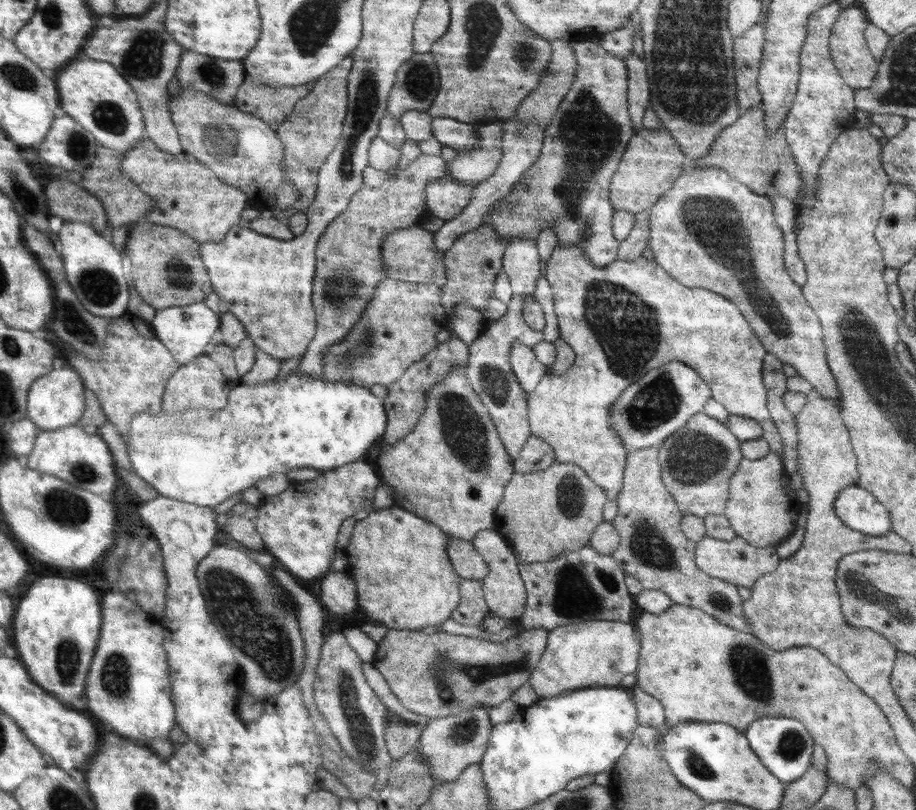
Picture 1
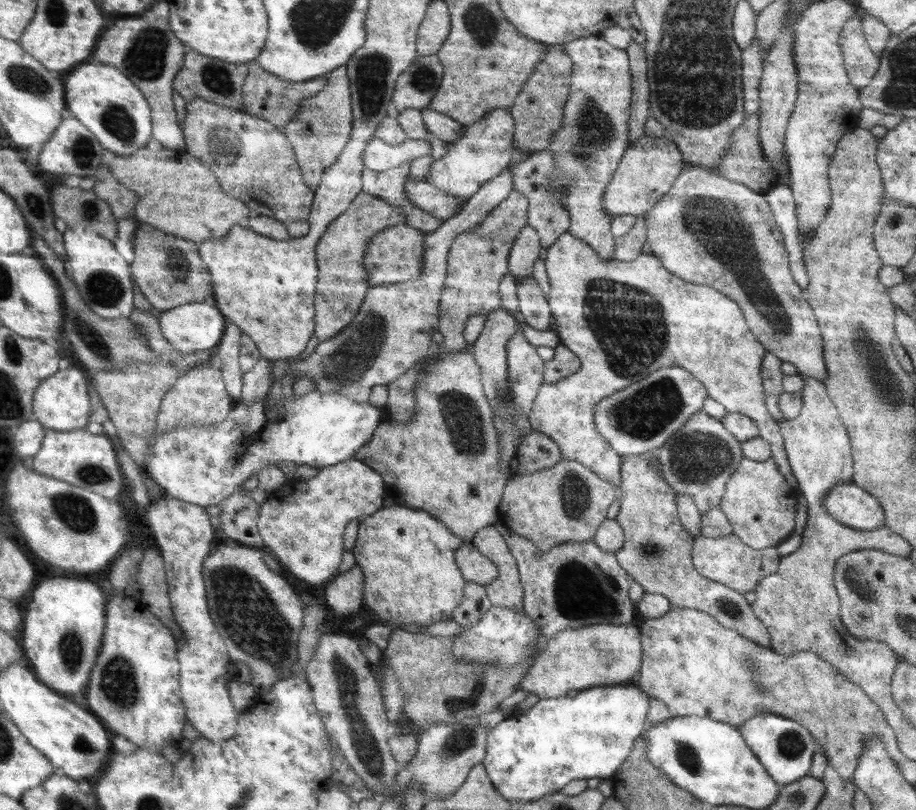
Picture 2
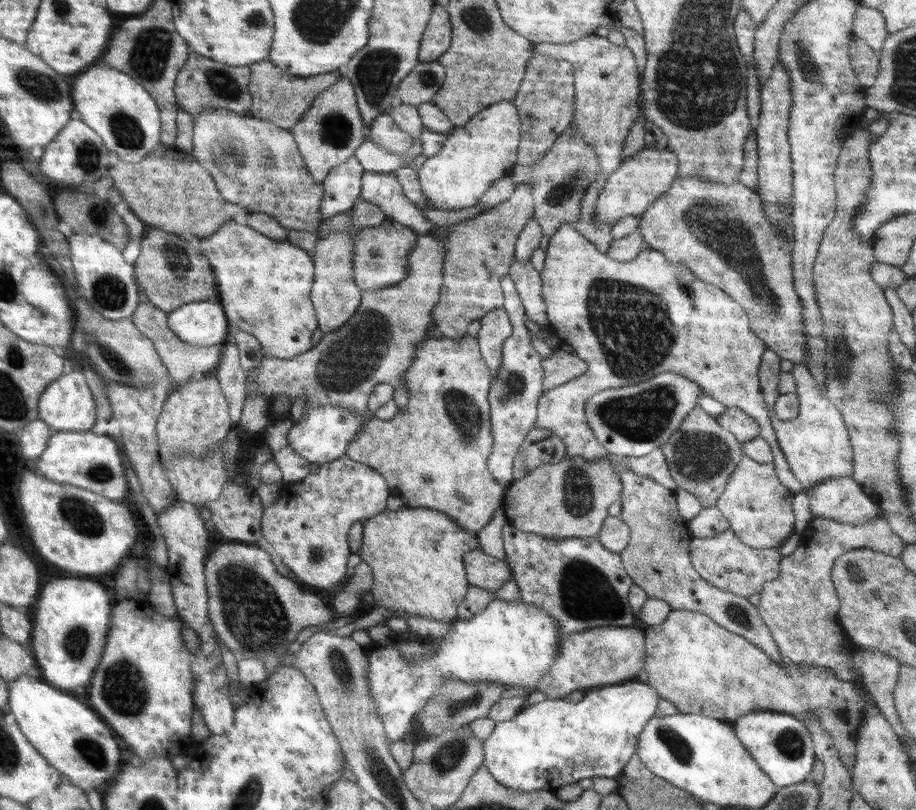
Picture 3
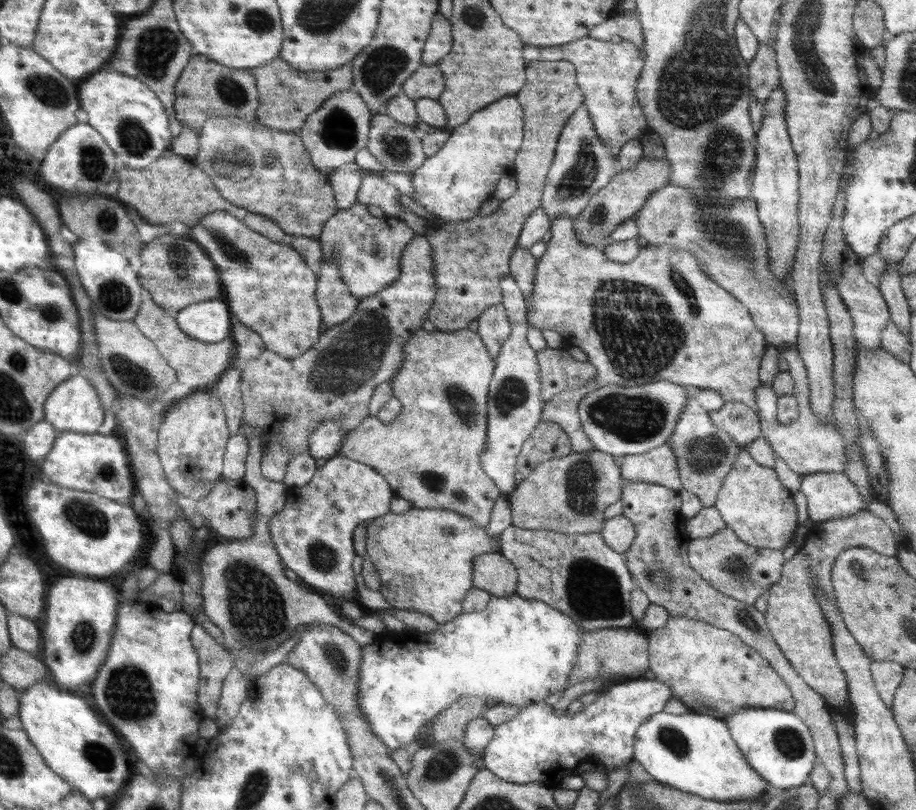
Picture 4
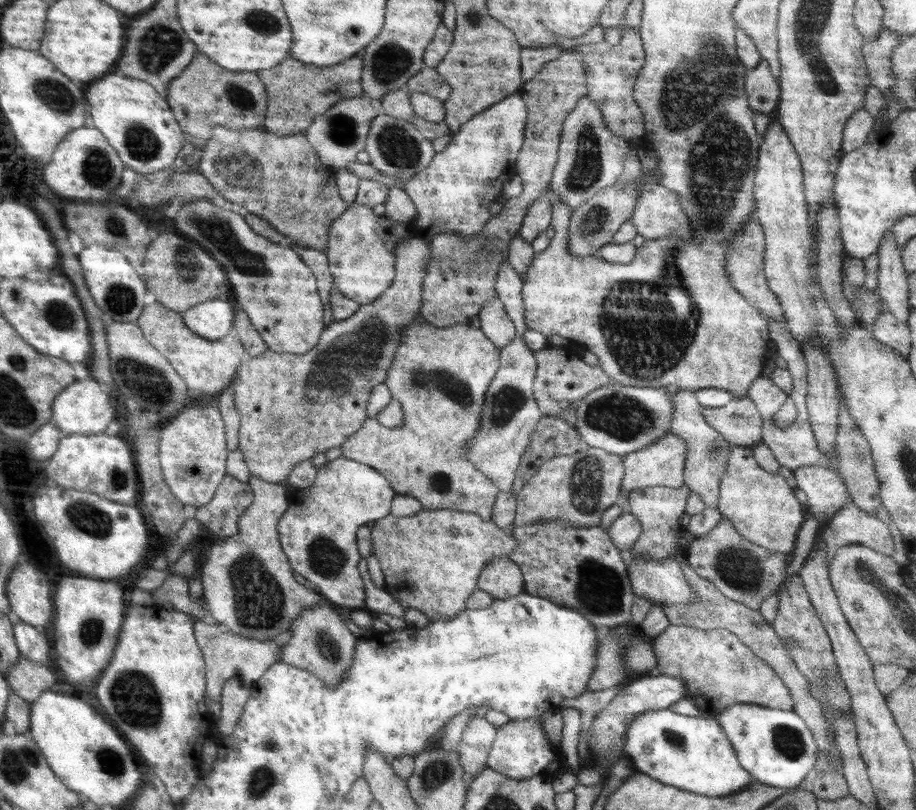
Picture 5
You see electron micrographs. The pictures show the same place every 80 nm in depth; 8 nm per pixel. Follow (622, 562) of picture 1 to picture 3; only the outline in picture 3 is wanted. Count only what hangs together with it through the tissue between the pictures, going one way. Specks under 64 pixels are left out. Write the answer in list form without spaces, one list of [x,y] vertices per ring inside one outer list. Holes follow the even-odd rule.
[[[620,469],[618,474],[621,482],[619,517],[630,527],[628,546],[619,555],[633,584],[640,586],[649,598],[667,602],[671,610],[693,610],[709,616],[718,626],[739,634],[763,650],[774,662],[783,662],[757,607],[747,598],[716,588],[694,570],[689,551],[693,536],[680,516],[675,491],[629,470]]]

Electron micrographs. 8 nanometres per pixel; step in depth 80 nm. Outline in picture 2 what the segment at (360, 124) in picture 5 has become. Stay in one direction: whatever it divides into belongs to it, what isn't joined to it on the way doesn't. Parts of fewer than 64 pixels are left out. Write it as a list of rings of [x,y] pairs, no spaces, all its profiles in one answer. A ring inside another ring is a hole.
[[[347,64],[339,66],[327,75],[324,88],[301,102],[299,111],[284,129],[296,155],[297,165],[308,190],[315,192],[321,183],[324,169],[337,161],[348,144],[352,132],[352,105]]]

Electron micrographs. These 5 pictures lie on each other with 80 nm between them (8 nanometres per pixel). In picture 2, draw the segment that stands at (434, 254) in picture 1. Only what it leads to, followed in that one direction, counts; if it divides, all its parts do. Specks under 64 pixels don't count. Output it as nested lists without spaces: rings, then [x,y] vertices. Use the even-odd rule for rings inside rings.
[[[406,224],[390,226],[388,230],[372,237],[367,244],[366,258],[364,258],[364,267],[366,267],[367,278],[369,278],[367,283],[374,287],[384,283],[394,284],[420,278],[422,266],[424,266],[425,237],[426,234],[422,231]]]

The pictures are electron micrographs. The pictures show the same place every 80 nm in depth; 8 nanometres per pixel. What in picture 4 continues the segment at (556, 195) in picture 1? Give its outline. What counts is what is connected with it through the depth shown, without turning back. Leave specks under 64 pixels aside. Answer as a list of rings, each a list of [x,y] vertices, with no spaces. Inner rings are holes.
[[[588,35],[558,46],[532,46],[523,48],[525,64],[533,60],[569,60],[577,70],[577,83],[583,92],[582,106],[590,113],[601,141],[617,156],[625,142],[645,136],[647,122],[637,99],[636,85],[642,72],[645,55],[634,43],[623,39],[619,43],[595,42]]]

